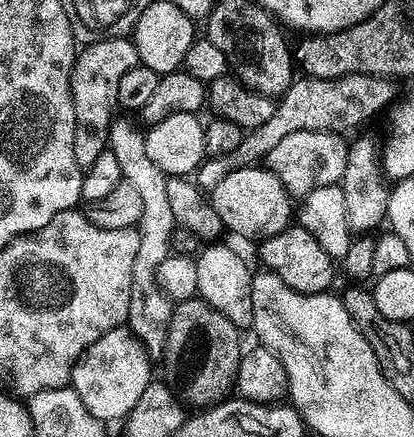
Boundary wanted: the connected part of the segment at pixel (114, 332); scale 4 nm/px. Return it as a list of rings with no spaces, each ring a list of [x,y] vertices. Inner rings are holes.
[[[123,325],[104,333],[74,363],[69,386],[84,401],[88,413],[103,421],[125,420],[130,410],[140,401],[140,393],[152,381],[150,359],[143,344],[132,334],[129,326]]]

